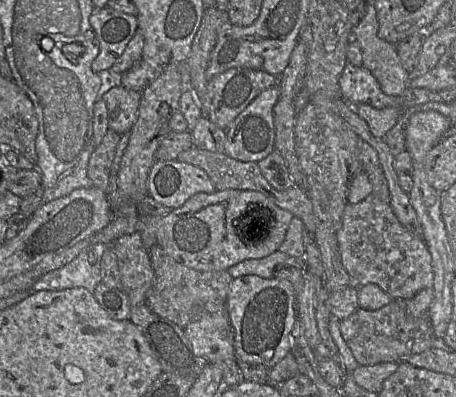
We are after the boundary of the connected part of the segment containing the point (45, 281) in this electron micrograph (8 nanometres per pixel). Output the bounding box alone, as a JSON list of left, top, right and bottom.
[32,249,102,293]

